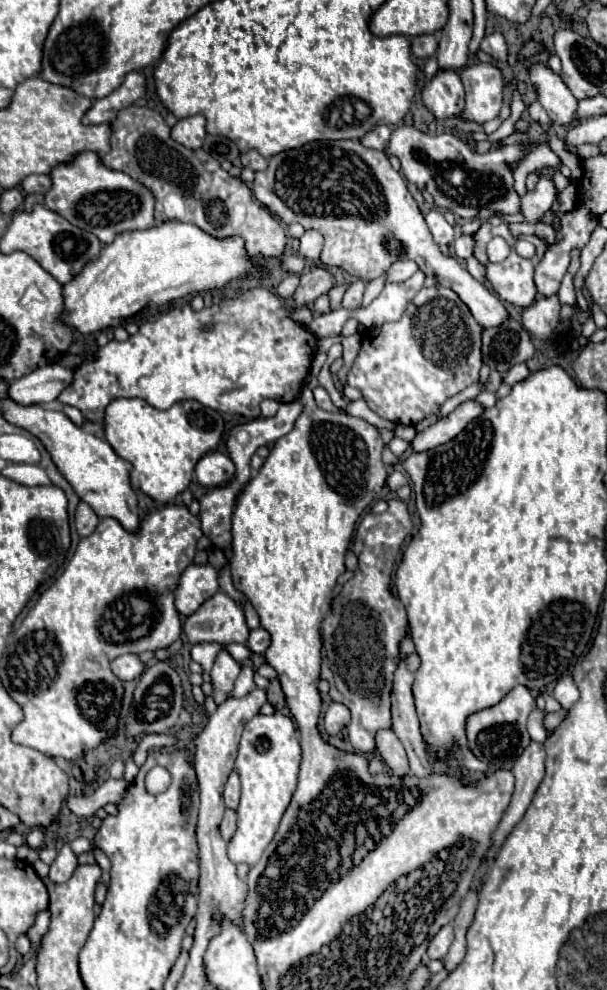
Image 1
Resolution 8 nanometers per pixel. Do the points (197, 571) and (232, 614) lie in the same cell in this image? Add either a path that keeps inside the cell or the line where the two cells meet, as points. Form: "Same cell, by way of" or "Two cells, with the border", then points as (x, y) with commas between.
Two cells, with the border (182, 618), (196, 613), (210, 597), (219, 592)

